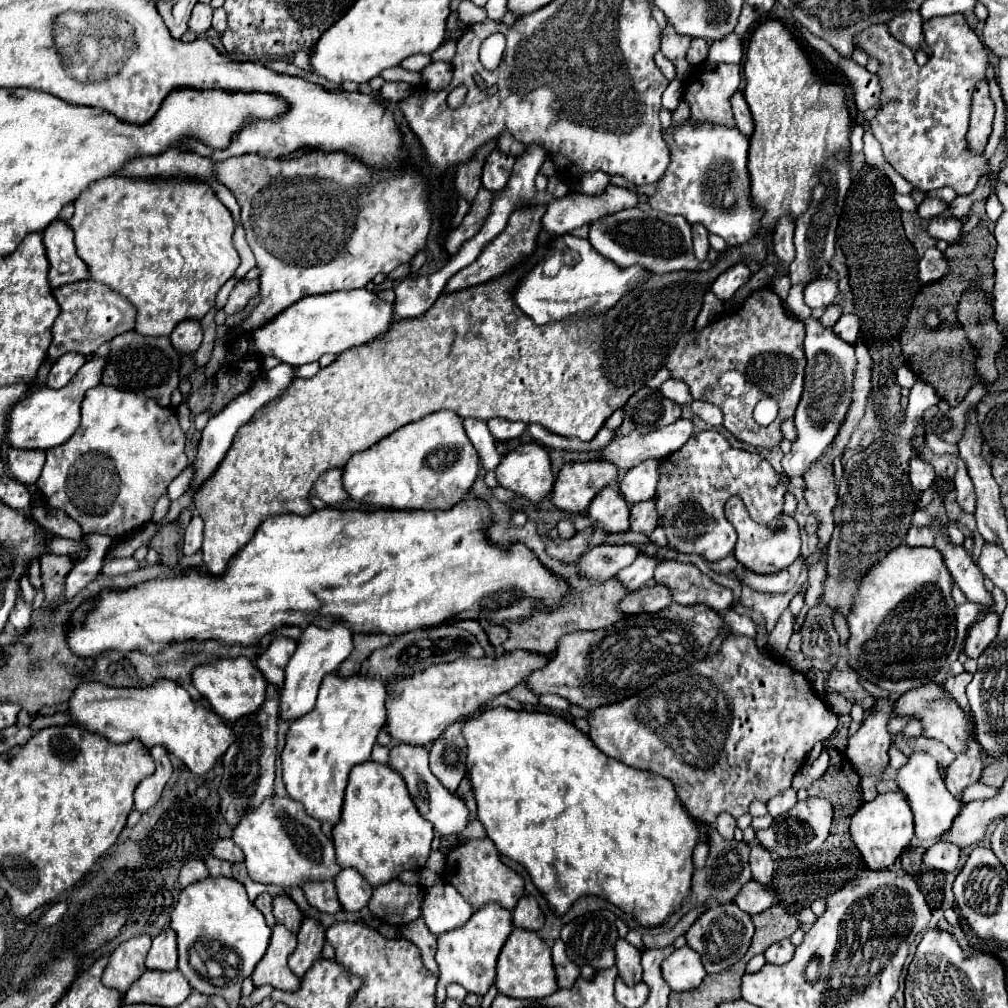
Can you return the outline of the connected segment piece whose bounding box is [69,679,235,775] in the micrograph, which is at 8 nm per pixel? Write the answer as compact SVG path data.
M157 681L147 689L115 689L99 683L85 683L69 701L69 713L77 727L103 735L113 743L139 739L145 747L163 745L169 753L181 759L191 773L205 775L225 755L235 741L235 733L209 707L197 705L189 693L173 681Z

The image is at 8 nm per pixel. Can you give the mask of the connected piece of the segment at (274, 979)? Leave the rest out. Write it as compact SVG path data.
M275 925L267 955L251 975L255 987L271 985L281 991L297 991L301 979L295 977L287 965L287 957L295 951L295 947L297 947L297 937L291 931L287 931L283 925Z

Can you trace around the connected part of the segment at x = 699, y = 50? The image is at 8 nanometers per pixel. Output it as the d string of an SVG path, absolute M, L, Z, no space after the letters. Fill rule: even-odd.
M693 39L687 53L687 61L691 65L699 65L707 57L707 51L709 51L709 43L705 39Z

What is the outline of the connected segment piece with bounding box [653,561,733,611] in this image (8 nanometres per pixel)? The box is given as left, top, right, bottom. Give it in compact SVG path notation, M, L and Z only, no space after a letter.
M661 561L655 567L653 581L667 587L671 597L681 605L709 603L715 611L727 611L733 607L733 593L701 573L693 563Z

